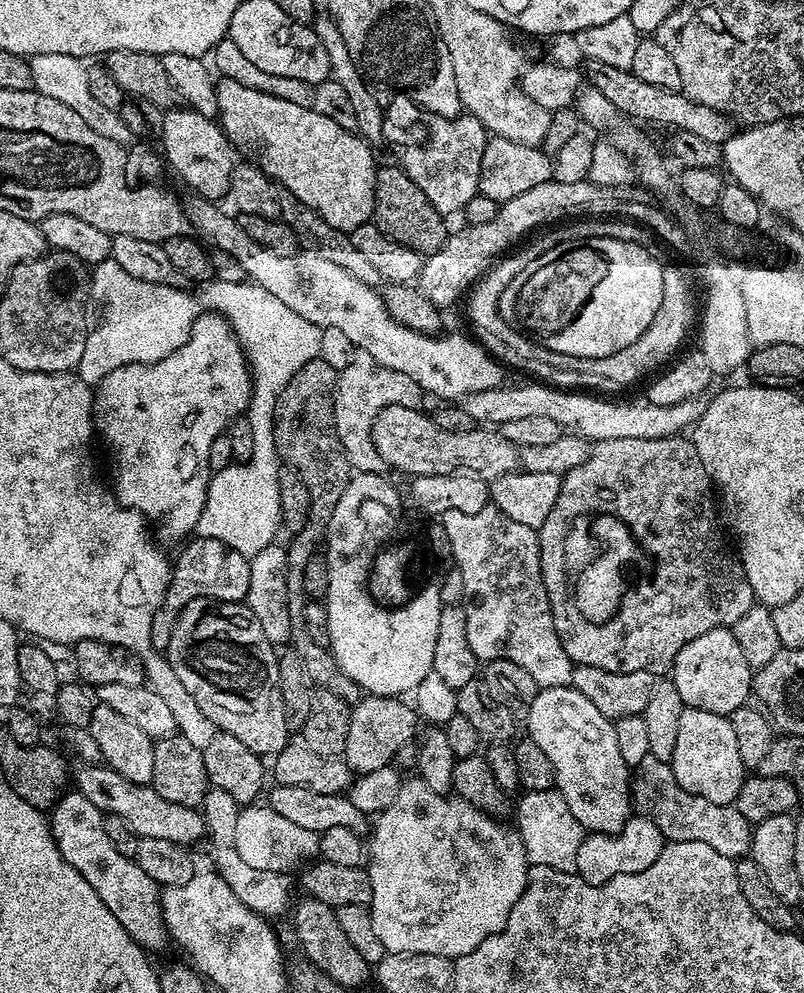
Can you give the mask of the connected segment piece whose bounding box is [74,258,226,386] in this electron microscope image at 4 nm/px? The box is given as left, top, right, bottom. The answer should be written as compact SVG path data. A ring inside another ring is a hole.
M111 258L95 265L90 276L90 292L104 303L104 317L100 325L93 327L86 338L86 350L74 369L75 375L89 386L95 386L118 366L127 364L156 364L166 358L178 346L190 338L194 322L204 310L220 310L224 304L225 285L208 282L203 285L200 300L194 293L184 288L171 288L165 284L142 282L126 274L118 262ZM201 304L201 308L200 308Z

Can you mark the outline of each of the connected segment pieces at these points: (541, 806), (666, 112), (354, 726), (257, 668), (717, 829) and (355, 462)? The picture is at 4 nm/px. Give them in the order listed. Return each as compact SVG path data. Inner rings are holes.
M547 788L537 792L524 792L521 797L520 804L518 800L514 808L514 828L520 833L529 865L550 866L559 872L575 873L578 846L582 846L586 833L574 814L570 814L562 794Z
M587 61L586 78L591 87L599 92L620 111L621 116L633 121L650 120L656 124L665 124L668 130L679 130L698 134L706 138L706 142L714 142L723 146L732 136L734 121L731 116L724 116L710 106L702 106L694 102L683 91L675 92L660 86L650 86L650 82L642 82L631 70L618 66L606 66L606 62Z
M365 695L351 705L350 734L346 734L343 759L353 773L363 774L370 770L387 768L393 763L398 750L414 740L418 715L407 699L399 696Z
M195 600L182 610L166 655L174 674L190 690L198 710L217 730L234 734L261 758L275 757L290 742L280 693L278 652L266 638L254 610L235 600Z
M651 754L642 758L642 762L634 765L630 783L635 811L654 822L665 841L706 842L706 846L718 850L718 854L733 858L744 858L751 853L753 825L742 818L731 804L706 802L706 798L698 798L698 794L690 794L690 790L682 790L669 761L659 760Z
M356 351L354 358L350 358L350 366L339 369L334 397L336 433L352 469L357 473L383 473L386 465L382 454L378 454L372 437L376 415L388 406L420 408L424 399L426 393L418 386L418 382L414 382L414 378L406 378L406 374L392 370L390 366L384 366L370 354Z

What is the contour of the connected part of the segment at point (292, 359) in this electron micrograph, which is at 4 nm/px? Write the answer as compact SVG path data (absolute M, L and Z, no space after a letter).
M253 285L252 323L235 329L244 348L249 371L253 375L251 402L247 417L253 427L254 451L248 461L234 462L209 479L206 506L196 523L197 535L216 538L231 549L251 558L275 543L281 529L281 499L278 478L281 463L274 442L274 410L287 382L306 364L317 359L321 350L323 329L306 321L300 314L283 306L282 302L262 287Z

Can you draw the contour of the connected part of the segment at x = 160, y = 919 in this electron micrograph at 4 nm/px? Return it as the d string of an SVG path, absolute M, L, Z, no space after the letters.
M75 790L65 791L50 809L52 837L62 858L66 858L66 862L70 862L70 866L74 866L74 870L78 870L78 874L82 874L82 878L86 878L86 882L94 886L94 894L98 894L98 898L106 902L106 910L110 910L110 914L114 914L114 918L122 922L122 928L126 930L126 934L130 934L130 938L149 953L156 952L164 943L167 945L170 940L160 905L161 885L156 884L154 878L150 878L150 874L146 874L146 870L142 870L142 866L138 866L133 857L118 854L118 850L114 850L110 838L106 838L104 818L105 813L100 812L98 806L90 802L90 798L86 798Z

